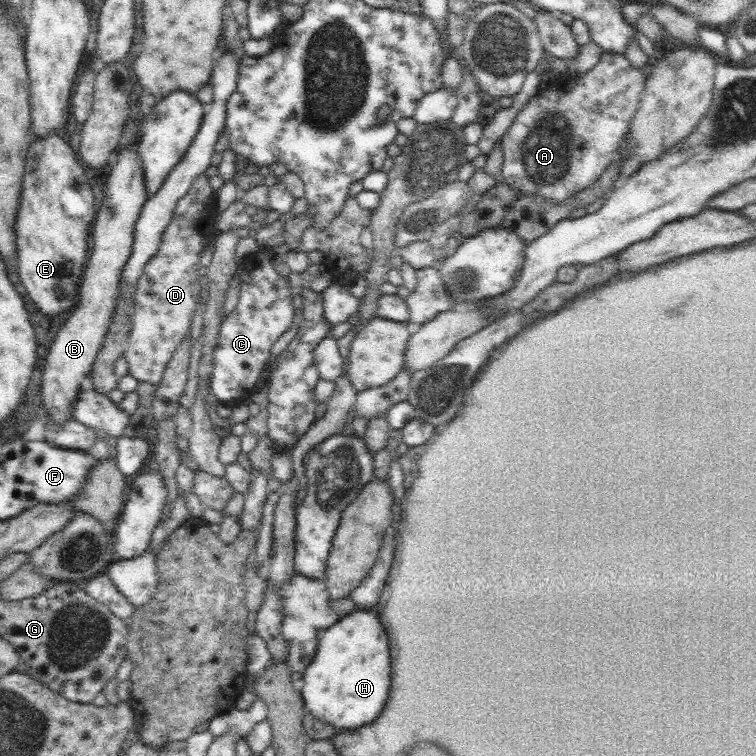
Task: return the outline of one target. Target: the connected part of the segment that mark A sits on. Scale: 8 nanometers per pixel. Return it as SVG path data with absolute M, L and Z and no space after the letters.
M603 52L598 64L586 74L576 78L576 84L566 91L562 89L559 76L550 80L516 114L508 131L501 136L500 146L504 152L500 180L515 189L534 195L536 200L562 201L590 187L609 164L616 159L622 142L630 131L630 121L640 105L645 90L647 73L630 63L623 54Z

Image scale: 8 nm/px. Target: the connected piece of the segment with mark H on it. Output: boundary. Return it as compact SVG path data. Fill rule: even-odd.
M375 608L354 609L330 628L322 630L316 654L303 672L302 680L300 691L305 710L310 710L319 722L334 726L336 732L373 723L384 709L390 688L390 647L386 629L380 622Z

